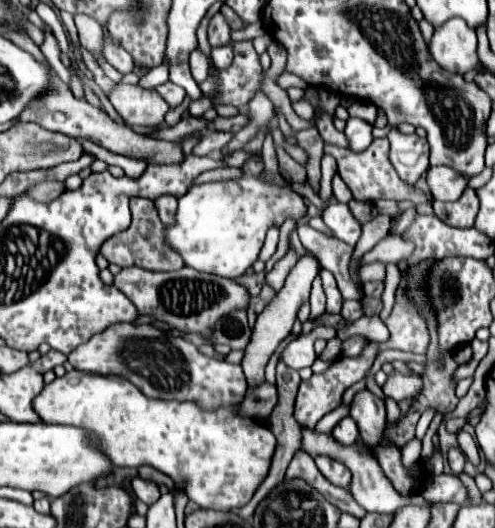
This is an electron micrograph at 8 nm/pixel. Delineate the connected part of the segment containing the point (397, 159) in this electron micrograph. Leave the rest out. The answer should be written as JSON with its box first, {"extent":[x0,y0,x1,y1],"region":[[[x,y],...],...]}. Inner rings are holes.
{"extent":[388,128,428,184],"region":[[[396,128],[388,134],[390,140],[390,160],[398,176],[406,184],[416,184],[416,180],[428,170],[428,140],[418,134],[402,134]]]}

